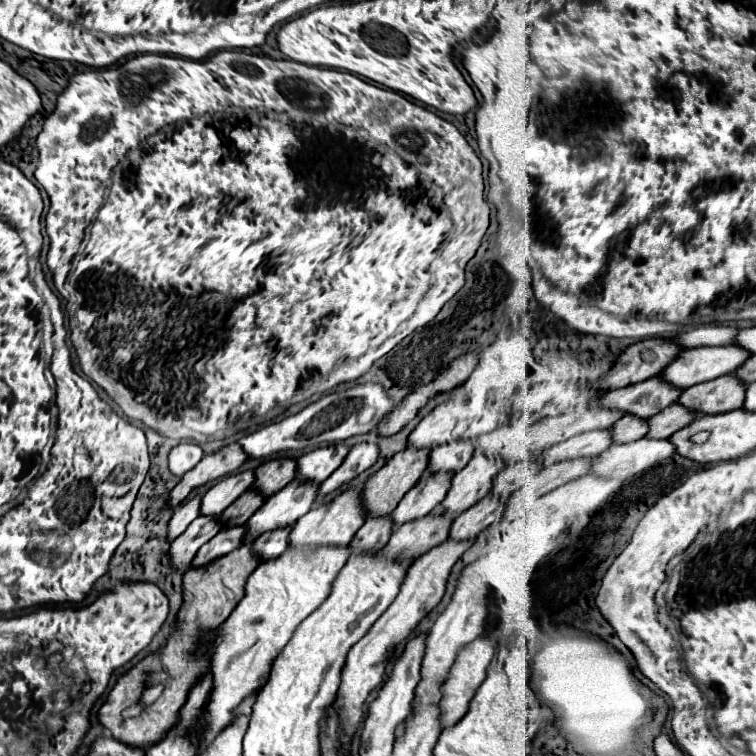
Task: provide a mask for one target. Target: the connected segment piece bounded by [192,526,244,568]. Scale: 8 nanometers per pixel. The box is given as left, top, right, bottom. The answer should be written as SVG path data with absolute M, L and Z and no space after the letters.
M236 526L236 528L224 528L220 530L210 542L206 542L200 552L194 556L192 560L192 568L202 568L206 564L210 564L212 560L226 556L228 552L236 550L242 544L242 536L244 536L244 526Z

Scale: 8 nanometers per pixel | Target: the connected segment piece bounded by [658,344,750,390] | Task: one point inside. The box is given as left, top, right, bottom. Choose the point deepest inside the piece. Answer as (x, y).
(690, 367)

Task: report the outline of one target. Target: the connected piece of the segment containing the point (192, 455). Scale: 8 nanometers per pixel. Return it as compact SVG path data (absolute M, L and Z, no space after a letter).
M180 442L178 446L174 446L170 450L168 456L168 468L174 476L184 476L190 468L194 468L198 464L198 460L202 458L202 450L198 444L192 442Z

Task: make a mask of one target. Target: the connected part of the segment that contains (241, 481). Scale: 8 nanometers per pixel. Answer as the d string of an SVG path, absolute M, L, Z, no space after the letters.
M252 470L230 474L214 484L200 500L200 516L220 516L240 494L248 490L252 482Z

